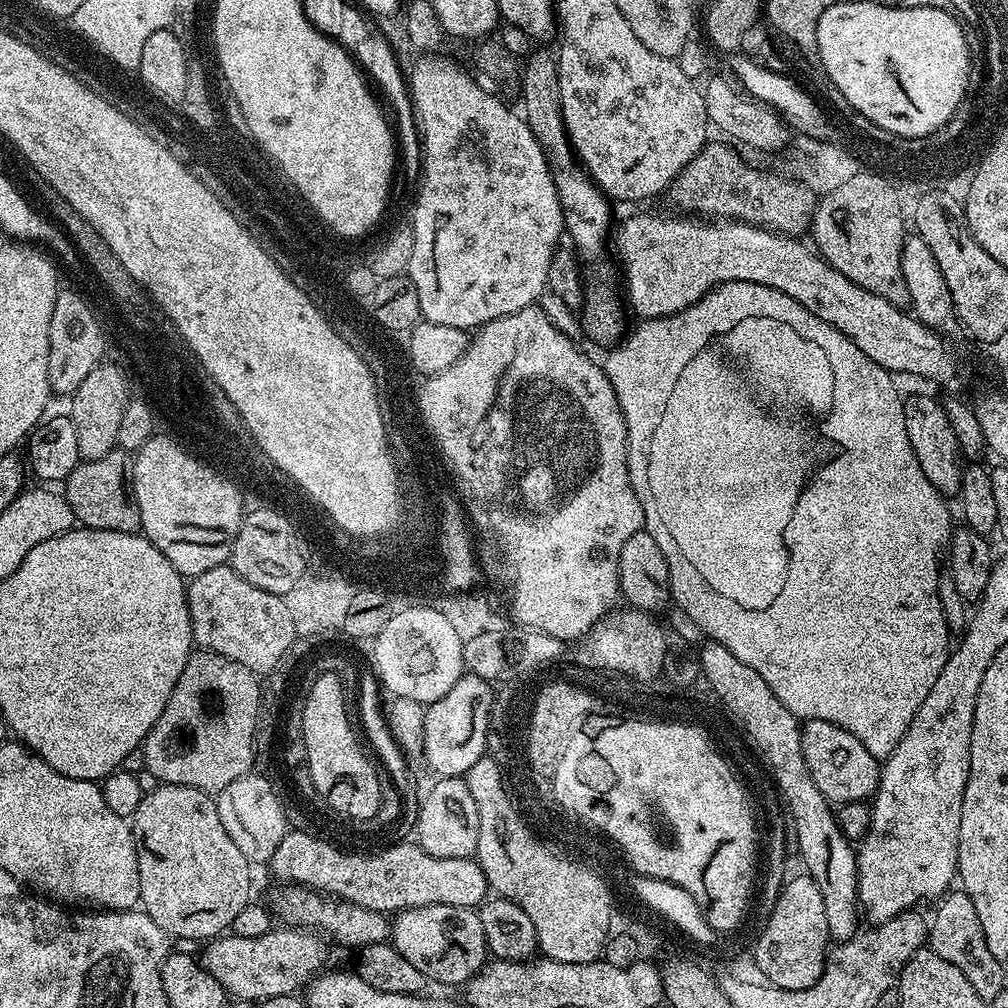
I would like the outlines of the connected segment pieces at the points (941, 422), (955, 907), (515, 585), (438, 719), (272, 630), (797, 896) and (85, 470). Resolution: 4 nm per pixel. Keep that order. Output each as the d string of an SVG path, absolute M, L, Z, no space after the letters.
M907 396L902 400L906 414L906 434L910 438L910 448L918 458L918 466L922 466L922 474L926 474L929 485L937 493L948 498L955 497L960 491L962 453L958 438L950 426L948 409L932 396Z
M952 890L935 905L936 913L930 916L927 943L931 951L936 952L950 966L958 966L962 974L966 974L966 982L974 986L974 990L986 1002L1006 988L1006 973L1002 966L990 954L990 946L986 946L986 938L982 934L982 922L978 922L978 914L974 911L974 902L962 890Z
M541 307L523 308L482 325L469 339L468 348L462 358L454 362L454 366L446 366L446 370L427 377L424 385L418 388L423 397L424 416L432 431L439 436L440 445L443 445L448 460L456 469L454 488L463 503L467 519L477 529L480 527L479 531L485 537L493 536L497 546L504 551L504 564L512 575L512 616L516 619L515 623L565 642L575 642L585 636L600 619L617 607L616 600L620 596L618 562L622 546L626 546L626 541L644 528L642 502L628 473L628 431L614 386L610 386L610 378L603 367L597 361L595 364L575 343L577 341L573 337L555 328Z
M471 671L450 686L450 694L427 705L424 714L424 764L432 767L437 777L463 777L479 765L486 749L486 728L494 709L494 688Z
M227 563L219 564L191 577L187 590L192 638L203 651L222 654L255 672L257 669L268 668L274 664L276 657L280 656L287 647L288 640L292 637L292 622L289 620L289 615L293 606L283 603L282 598L271 592L262 590L258 586L250 586L250 582L246 582Z
M799 874L793 880L783 881L783 887L777 894L774 902L773 913L766 922L768 929L764 932L764 940L758 945L758 958L754 961L754 967L761 973L763 979L771 987L785 988L786 990L806 990L822 978L825 959L830 951L830 937L826 922L826 905L822 903L822 890L818 890L812 877L807 874Z
M117 450L102 458L94 458L77 464L68 475L62 492L68 505L72 507L77 521L83 527L136 534L141 531L140 511L136 497L132 494L131 475L132 460L129 453Z

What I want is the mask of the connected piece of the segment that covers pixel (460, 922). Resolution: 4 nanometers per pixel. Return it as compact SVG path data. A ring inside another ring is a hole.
M418 906L405 908L393 915L390 920L390 943L393 948L406 958L429 981L437 980L440 984L467 985L468 981L480 973L489 959L488 943L482 934L480 913L476 908L463 908L462 906Z

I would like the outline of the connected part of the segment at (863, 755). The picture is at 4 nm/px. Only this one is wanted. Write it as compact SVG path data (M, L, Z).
M805 720L800 726L800 741L802 742L802 758L806 758L806 766L810 770L810 778L814 778L814 786L818 786L818 790L833 805L859 804L875 796L876 786L880 781L881 761L872 756L870 750L866 750L866 746L862 746L858 738L854 738L854 734L830 722Z

